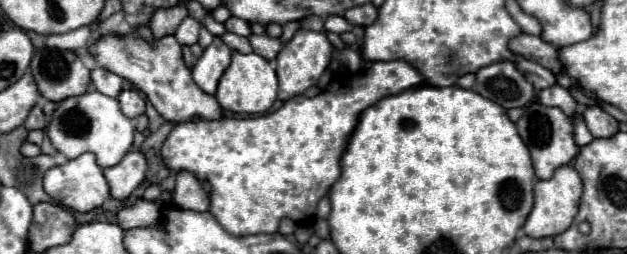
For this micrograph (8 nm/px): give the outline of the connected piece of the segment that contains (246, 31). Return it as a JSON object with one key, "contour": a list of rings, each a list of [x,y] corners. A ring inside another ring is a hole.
{"contour":[[[230,17],[224,27],[230,31],[230,33],[236,33],[236,35],[244,35],[244,37],[250,37],[252,35],[252,29],[250,25],[244,21],[244,19],[238,19],[238,17]]]}

